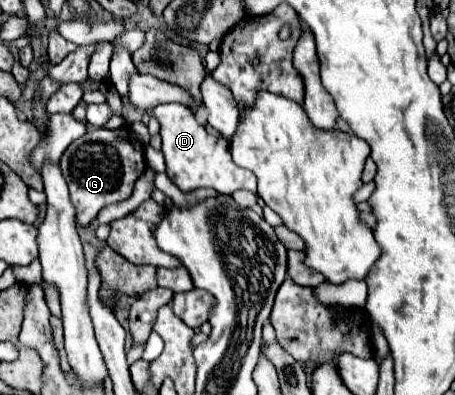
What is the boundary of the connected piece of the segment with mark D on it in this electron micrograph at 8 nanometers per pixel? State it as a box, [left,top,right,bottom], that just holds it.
[147,103,257,195]

